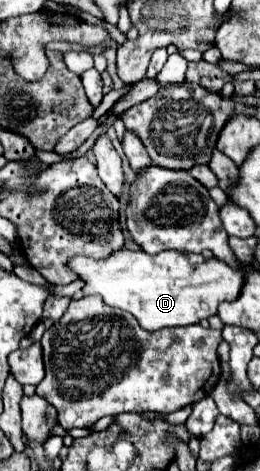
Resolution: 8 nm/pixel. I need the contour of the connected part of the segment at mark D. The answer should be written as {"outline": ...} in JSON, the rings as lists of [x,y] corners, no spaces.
{"outline":[[[120,249],[104,259],[74,255],[66,267],[84,281],[84,295],[100,295],[106,305],[132,313],[146,331],[192,325],[208,319],[216,315],[222,301],[234,301],[242,287],[240,271],[216,257],[204,259],[202,255],[182,251],[160,251],[150,255],[144,251]]]}

